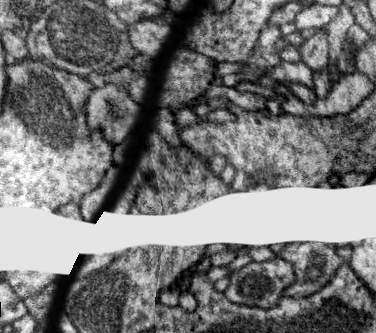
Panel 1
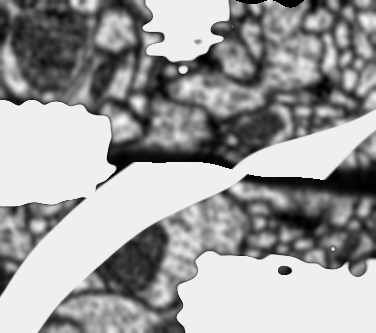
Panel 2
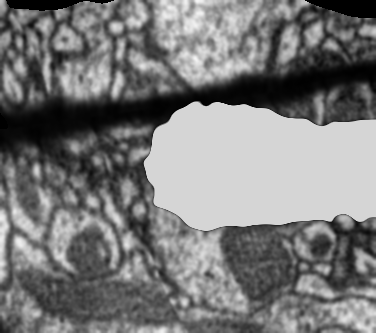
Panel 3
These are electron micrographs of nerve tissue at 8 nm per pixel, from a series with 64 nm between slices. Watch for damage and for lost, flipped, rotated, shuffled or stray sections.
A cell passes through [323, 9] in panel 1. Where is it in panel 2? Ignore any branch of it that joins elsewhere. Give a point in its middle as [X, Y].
[325, 111]

